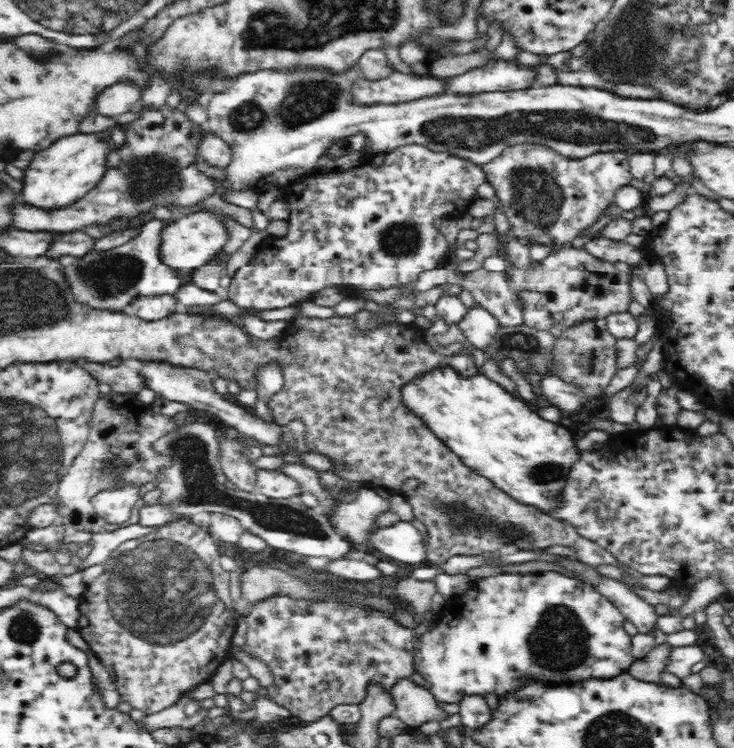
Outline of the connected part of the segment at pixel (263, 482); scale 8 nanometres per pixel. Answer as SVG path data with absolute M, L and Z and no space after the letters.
M256 470L256 489L270 498L290 498L302 491L299 482L280 470Z

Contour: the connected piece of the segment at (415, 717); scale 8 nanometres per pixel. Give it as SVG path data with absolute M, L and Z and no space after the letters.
M410 677L394 682L390 691L396 702L394 715L407 726L420 726L428 720L442 721L448 716L429 690L424 685L418 686Z

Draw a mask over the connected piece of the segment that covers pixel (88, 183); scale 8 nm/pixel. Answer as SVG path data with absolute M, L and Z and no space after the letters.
M94 133L71 134L56 140L46 148L36 152L30 165L24 169L24 190L19 195L20 202L37 209L61 209L73 202L81 200L86 193L96 187L104 177L105 163L112 141L104 141Z

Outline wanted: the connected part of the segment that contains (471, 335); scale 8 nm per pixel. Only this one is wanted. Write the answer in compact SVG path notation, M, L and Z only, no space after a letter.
M482 305L467 308L466 314L456 324L462 330L466 340L482 350L490 344L492 336L496 335L500 325L497 318Z

